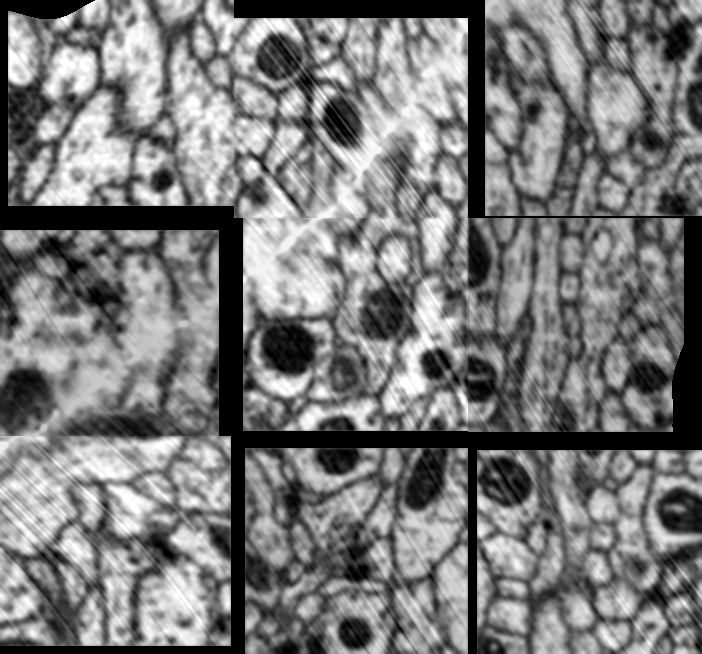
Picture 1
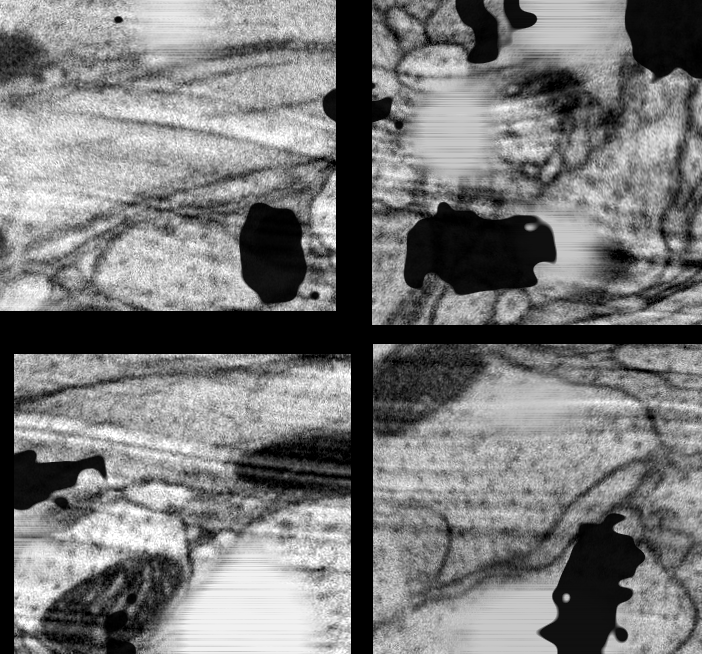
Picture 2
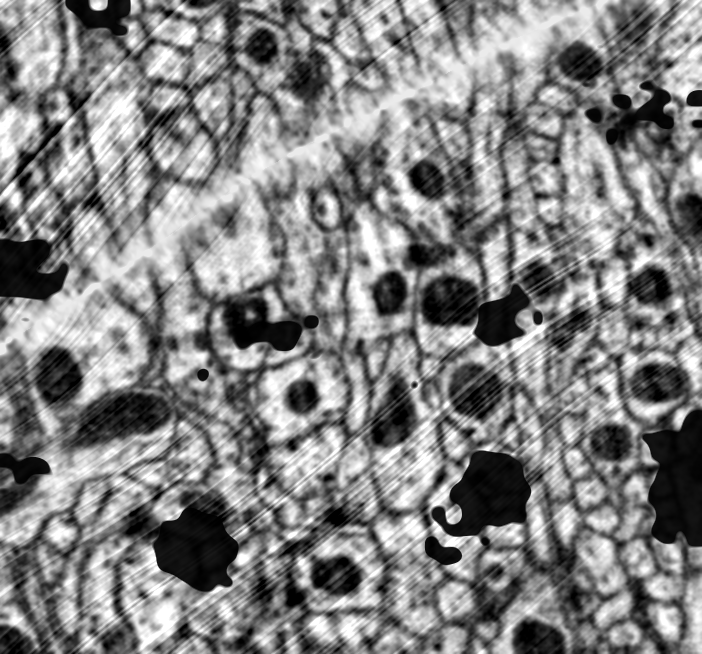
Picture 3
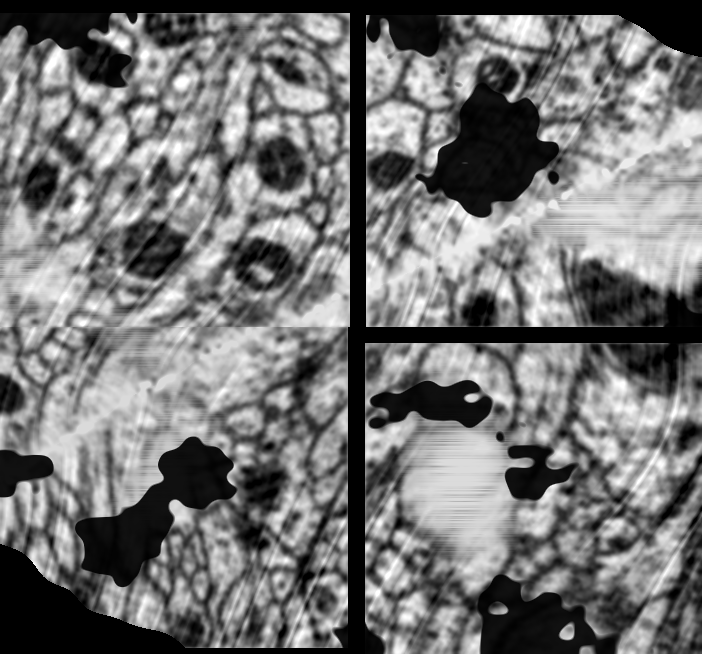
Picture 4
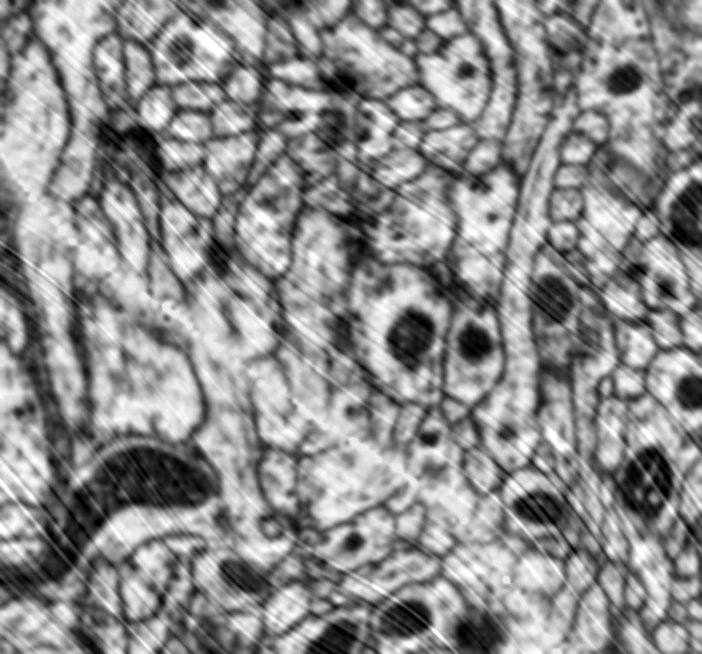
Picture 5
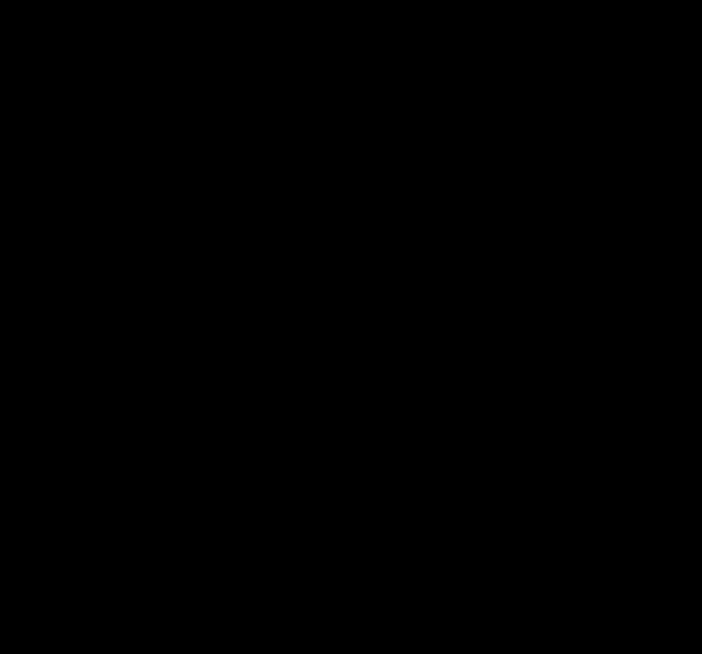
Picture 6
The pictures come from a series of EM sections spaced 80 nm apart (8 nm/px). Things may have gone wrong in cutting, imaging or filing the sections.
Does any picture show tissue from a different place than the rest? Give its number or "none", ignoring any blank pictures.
2

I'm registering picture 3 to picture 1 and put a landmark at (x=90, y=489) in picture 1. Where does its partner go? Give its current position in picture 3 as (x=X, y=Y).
(x=91, y=484)

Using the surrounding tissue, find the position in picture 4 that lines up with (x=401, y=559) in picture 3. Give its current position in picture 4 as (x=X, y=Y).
(x=443, y=63)

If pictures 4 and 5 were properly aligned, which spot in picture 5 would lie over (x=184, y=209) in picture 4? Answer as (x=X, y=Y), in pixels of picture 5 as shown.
(x=558, y=347)

